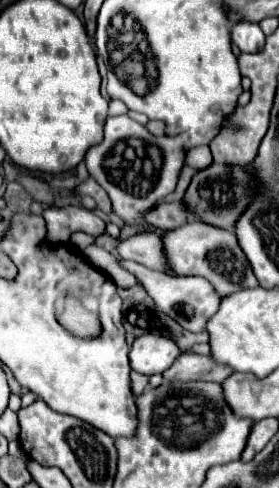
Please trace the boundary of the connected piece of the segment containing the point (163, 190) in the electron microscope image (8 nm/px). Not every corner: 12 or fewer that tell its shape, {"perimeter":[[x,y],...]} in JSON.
{"perimeter":[[108,117],[86,153],[114,213],[142,213],[174,191],[188,133],[156,137]]}

